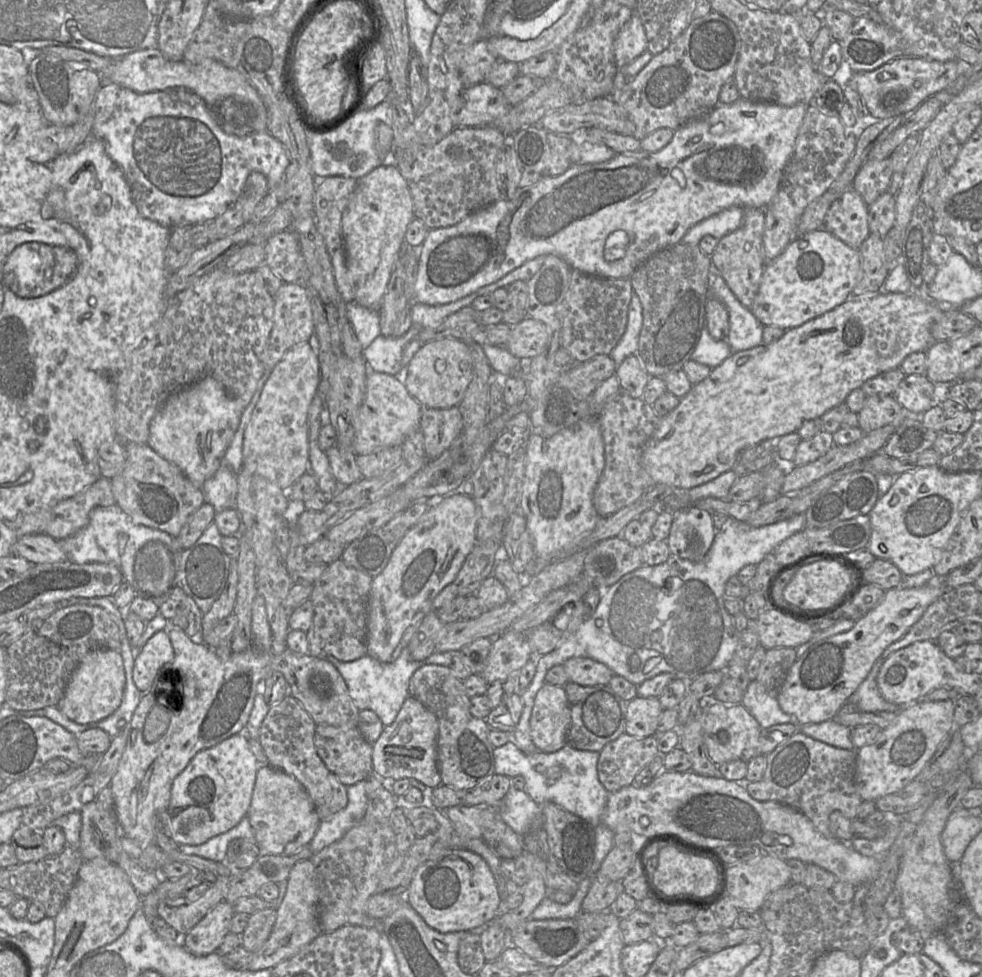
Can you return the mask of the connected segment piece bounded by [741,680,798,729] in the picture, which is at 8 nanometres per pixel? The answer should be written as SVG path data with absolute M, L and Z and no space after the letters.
M756 680L750 681L744 691L741 704L757 720L762 729L778 724L798 725L794 716L782 711L777 694L770 694Z

